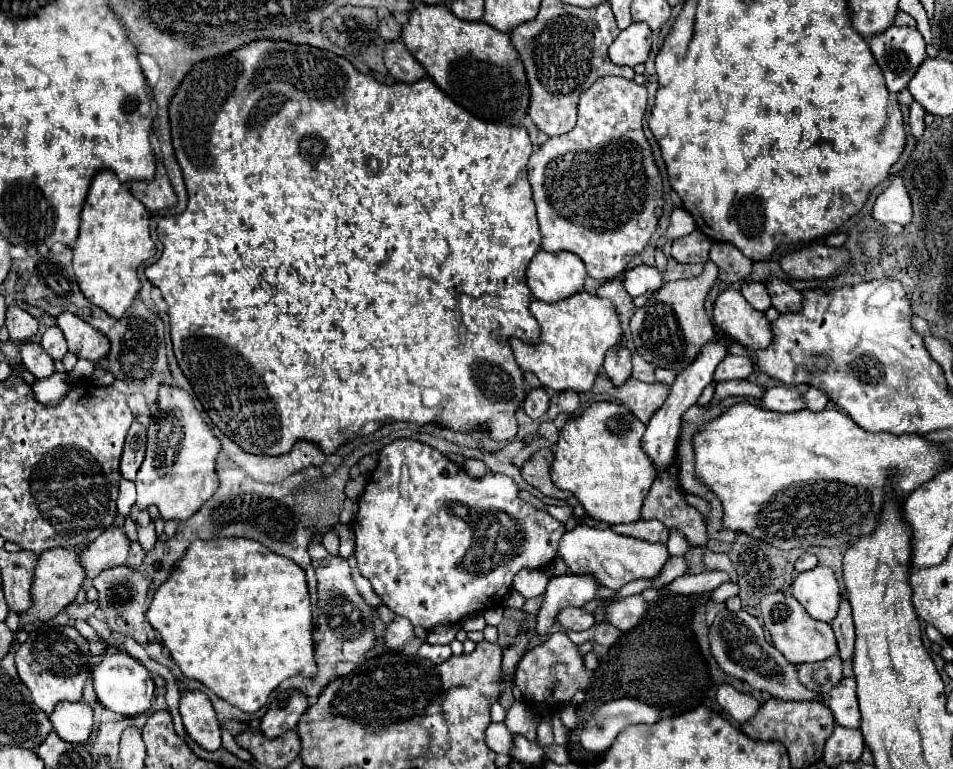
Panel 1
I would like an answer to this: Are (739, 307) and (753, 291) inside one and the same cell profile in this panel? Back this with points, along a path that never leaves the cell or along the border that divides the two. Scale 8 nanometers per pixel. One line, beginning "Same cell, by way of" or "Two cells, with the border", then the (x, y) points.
Two cells, with the border (740, 291), (744, 299), (754, 309), (765, 313)

